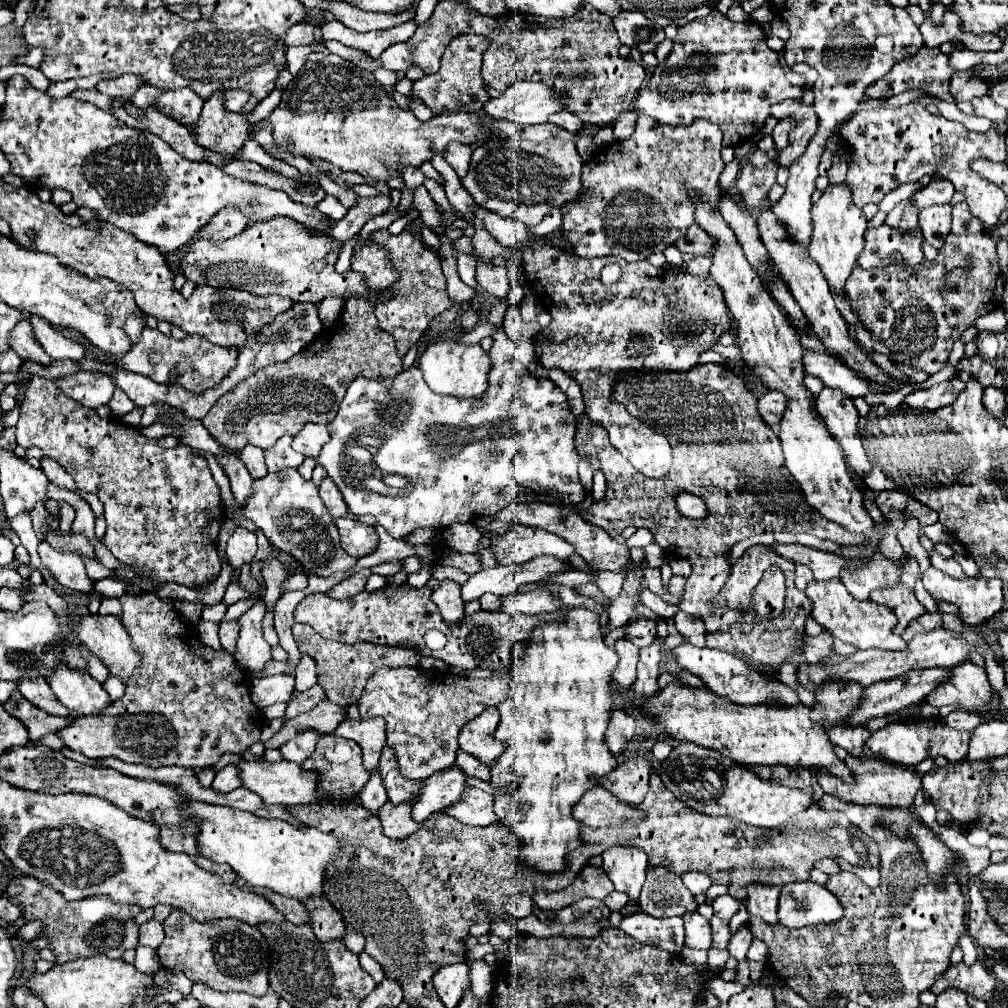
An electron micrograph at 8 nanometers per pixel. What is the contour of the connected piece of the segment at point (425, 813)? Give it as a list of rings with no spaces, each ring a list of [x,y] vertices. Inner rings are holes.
[[[454,764],[442,772],[428,776],[422,784],[420,796],[412,806],[412,818],[424,822],[430,814],[442,812],[460,800],[460,794],[466,786],[466,774]]]

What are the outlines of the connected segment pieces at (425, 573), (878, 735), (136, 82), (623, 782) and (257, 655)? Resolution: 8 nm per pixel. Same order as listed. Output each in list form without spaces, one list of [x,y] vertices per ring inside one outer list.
[[[424,562],[420,572],[416,572],[416,574],[408,574],[408,584],[410,584],[412,588],[420,588],[420,586],[424,586],[424,584],[430,580],[430,568],[432,568],[432,566],[434,566],[434,562]]]
[[[930,718],[926,722],[900,722],[900,724],[888,724],[882,730],[872,732],[872,736],[868,738],[866,746],[870,748],[870,752],[876,758],[882,758],[890,764],[896,766],[916,766],[918,762],[926,760],[926,758],[936,758],[936,756],[944,756],[950,762],[958,762],[964,760],[968,754],[968,740],[970,740],[970,732],[960,732],[954,730],[950,726],[946,726],[944,722],[940,722],[938,718]]]
[[[128,74],[128,76],[118,76],[118,78],[108,78],[108,80],[100,80],[96,84],[96,90],[108,94],[108,96],[120,96],[120,98],[130,98],[138,86],[140,86],[140,78]]]
[[[630,758],[596,780],[618,800],[626,804],[640,804],[648,792],[648,774],[650,766],[646,760]]]
[[[258,600],[244,616],[238,618],[240,636],[236,648],[236,662],[242,670],[250,674],[258,674],[270,658],[270,644],[262,636],[262,618],[266,612],[266,604]]]

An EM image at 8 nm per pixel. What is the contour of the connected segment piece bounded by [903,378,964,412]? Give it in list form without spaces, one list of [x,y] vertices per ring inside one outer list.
[[[952,378],[952,380],[946,380],[942,384],[932,386],[928,390],[910,392],[904,398],[903,404],[912,406],[912,408],[928,408],[930,412],[936,412],[944,406],[950,406],[962,390],[964,390],[964,382],[960,378]]]

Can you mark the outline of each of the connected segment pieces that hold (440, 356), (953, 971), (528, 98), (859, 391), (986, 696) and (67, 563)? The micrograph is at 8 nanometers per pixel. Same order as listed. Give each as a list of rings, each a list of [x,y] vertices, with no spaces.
[[[438,338],[428,344],[428,348],[418,358],[418,366],[424,372],[426,384],[438,392],[456,398],[478,398],[488,388],[488,372],[490,372],[490,358],[480,348],[480,344],[458,344],[452,338]]]
[[[980,962],[966,966],[950,966],[948,972],[944,972],[944,978],[938,978],[934,986],[930,988],[934,994],[940,994],[946,990],[946,986],[956,986],[958,990],[964,990],[966,994],[974,994],[976,998],[990,1000],[998,994],[998,980],[994,974]]]
[[[514,82],[512,86],[506,88],[504,94],[500,94],[498,98],[490,98],[484,104],[484,112],[488,112],[490,116],[494,116],[496,120],[510,120],[522,126],[532,126],[532,124],[542,124],[548,122],[548,116],[554,112],[564,110],[562,102],[568,98],[566,92],[554,94],[546,88],[546,84],[542,82]]]
[[[806,350],[802,356],[802,368],[804,374],[818,376],[824,382],[824,386],[844,390],[844,394],[848,394],[850,398],[864,396],[868,392],[868,384],[862,378],[858,378],[854,370],[840,364],[836,358],[828,354]]]
[[[964,660],[950,668],[950,678],[940,682],[936,690],[932,690],[924,702],[932,706],[954,706],[962,710],[972,710],[980,706],[988,706],[992,702],[992,688],[982,666]]]
[[[40,542],[38,554],[40,554],[42,564],[50,570],[52,578],[60,586],[70,588],[72,592],[82,592],[82,594],[92,592],[92,580],[88,578],[84,562],[80,556],[56,552],[46,542]]]

